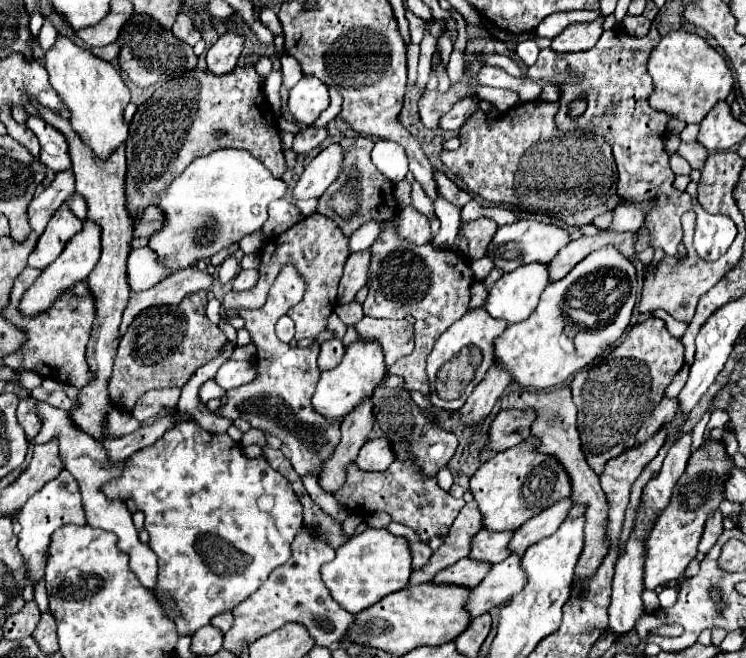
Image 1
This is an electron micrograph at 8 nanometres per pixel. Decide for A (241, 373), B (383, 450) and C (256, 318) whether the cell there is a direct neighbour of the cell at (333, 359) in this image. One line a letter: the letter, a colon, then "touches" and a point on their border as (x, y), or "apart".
A: apart
B: apart
C: touches (317, 359)

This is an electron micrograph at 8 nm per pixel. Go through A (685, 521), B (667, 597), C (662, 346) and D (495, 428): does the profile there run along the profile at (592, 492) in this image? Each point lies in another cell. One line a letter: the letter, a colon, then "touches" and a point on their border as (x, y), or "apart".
A: apart
B: apart
C: touches (578, 432)
D: touches (523, 410)

